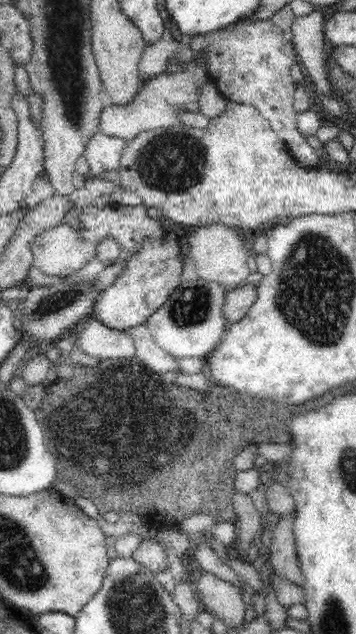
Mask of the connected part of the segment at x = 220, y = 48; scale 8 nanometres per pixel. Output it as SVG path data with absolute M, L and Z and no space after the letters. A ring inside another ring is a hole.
M257 21L253 23L233 23L220 31L199 35L189 40L192 50L204 50L204 56L208 62L209 77L216 84L219 92L227 101L236 103L249 103L254 106L270 123L279 141L286 145L286 151L297 164L303 168L317 169L322 165L332 166L332 161L327 157L317 156L315 148L312 148L297 131L296 112L293 109L296 82L291 77L291 66L297 60L293 54L292 46L286 41L287 36L271 21Z

